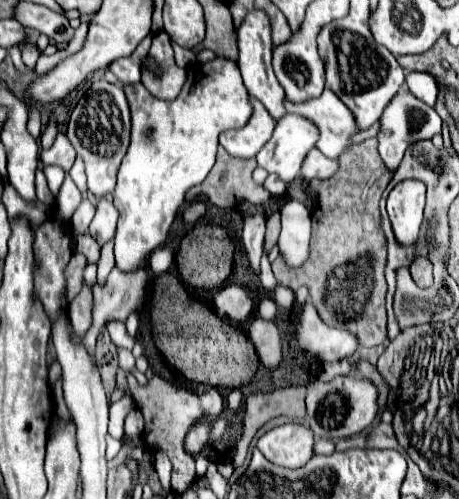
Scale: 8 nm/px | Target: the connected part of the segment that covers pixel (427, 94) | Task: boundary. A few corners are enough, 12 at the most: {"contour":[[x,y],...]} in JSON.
{"contour":[[409,72],[411,94],[435,106],[439,82],[429,72]]}

